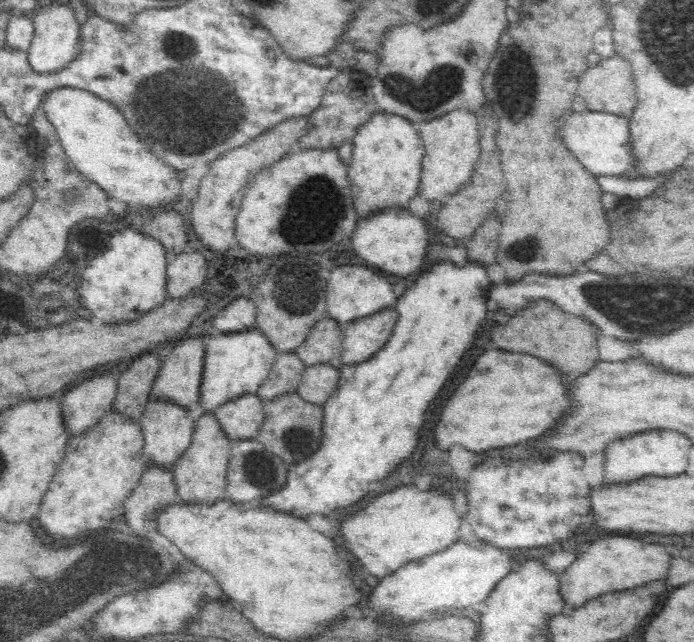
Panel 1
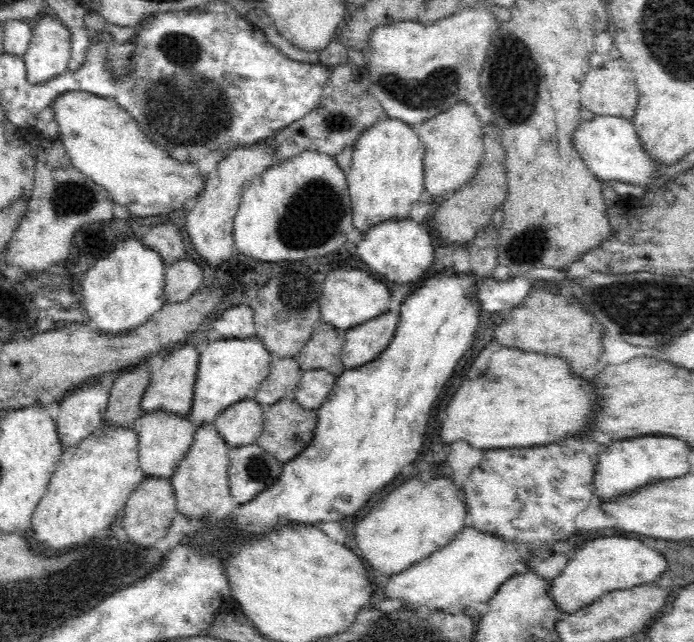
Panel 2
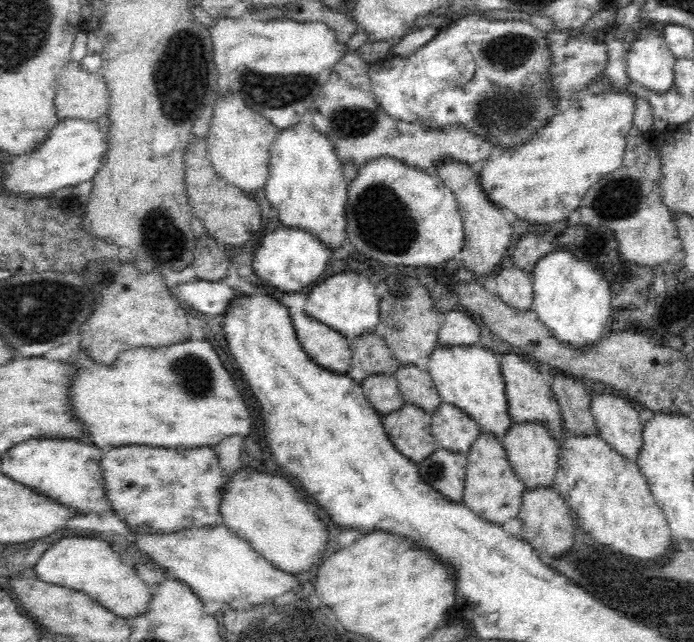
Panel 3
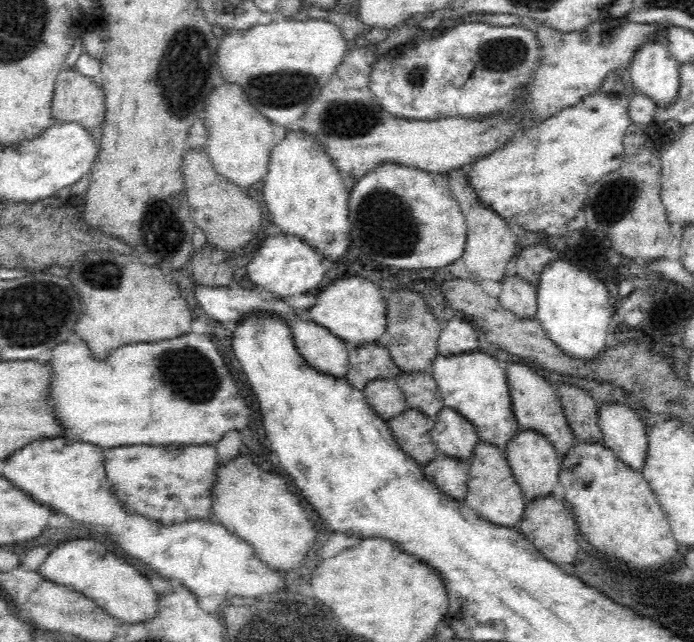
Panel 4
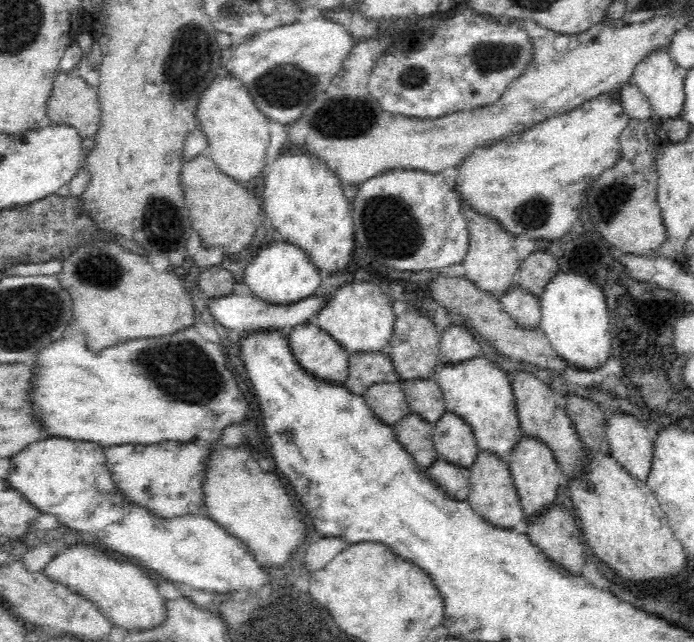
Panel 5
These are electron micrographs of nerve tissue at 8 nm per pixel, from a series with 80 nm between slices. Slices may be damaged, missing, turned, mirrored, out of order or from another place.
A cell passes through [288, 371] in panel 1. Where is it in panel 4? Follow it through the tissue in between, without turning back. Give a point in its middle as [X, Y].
[421, 392]

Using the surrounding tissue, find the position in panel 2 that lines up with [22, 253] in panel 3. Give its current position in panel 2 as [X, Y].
[671, 253]

